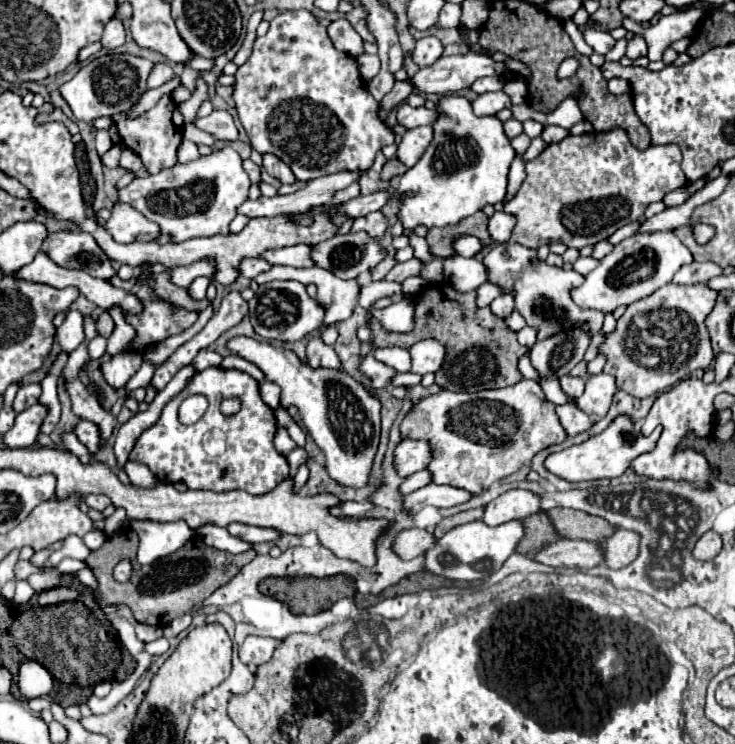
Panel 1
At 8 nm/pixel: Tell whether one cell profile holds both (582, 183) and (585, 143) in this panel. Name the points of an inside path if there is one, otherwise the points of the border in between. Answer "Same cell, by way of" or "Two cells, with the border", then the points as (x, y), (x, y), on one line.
Same cell, by way of (591, 164)

